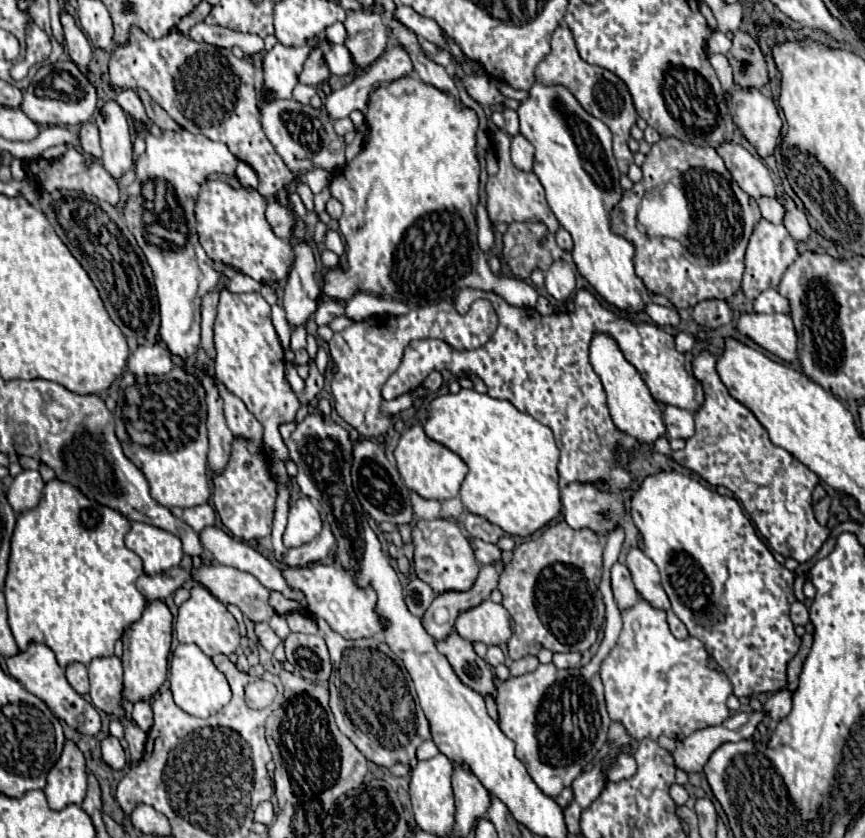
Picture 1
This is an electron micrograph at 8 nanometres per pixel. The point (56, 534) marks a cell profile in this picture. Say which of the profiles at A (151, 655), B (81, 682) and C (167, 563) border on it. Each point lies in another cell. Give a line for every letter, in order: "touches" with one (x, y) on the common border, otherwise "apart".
A: touches (135, 621)
B: touches (76, 661)
C: touches (133, 550)

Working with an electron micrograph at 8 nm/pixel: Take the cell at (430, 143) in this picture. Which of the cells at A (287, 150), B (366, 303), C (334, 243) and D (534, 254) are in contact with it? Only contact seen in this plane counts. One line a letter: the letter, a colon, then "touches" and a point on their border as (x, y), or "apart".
A: touches (340, 169)
B: touches (379, 295)
C: touches (342, 239)
D: touches (521, 278)

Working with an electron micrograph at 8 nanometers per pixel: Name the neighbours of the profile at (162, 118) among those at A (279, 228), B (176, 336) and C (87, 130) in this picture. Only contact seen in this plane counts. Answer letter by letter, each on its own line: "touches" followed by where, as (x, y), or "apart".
A: apart
B: touches (171, 129)
C: apart

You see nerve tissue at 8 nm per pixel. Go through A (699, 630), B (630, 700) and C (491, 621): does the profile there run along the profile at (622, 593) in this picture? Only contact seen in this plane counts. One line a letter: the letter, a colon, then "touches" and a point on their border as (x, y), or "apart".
A: apart
B: touches (631, 605)
C: apart

